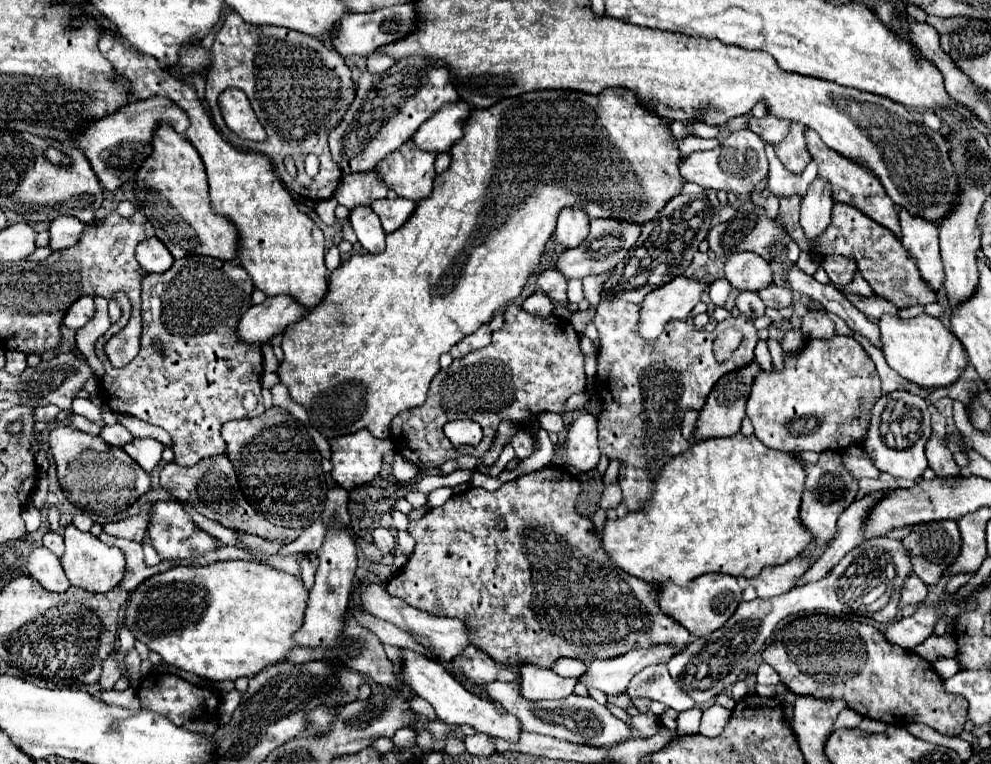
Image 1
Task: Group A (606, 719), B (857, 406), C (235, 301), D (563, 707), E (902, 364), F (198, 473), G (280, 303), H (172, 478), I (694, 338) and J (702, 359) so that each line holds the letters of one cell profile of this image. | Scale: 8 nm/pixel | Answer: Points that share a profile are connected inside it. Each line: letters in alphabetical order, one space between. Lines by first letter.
A D
B
C
E
F H
G
I J

